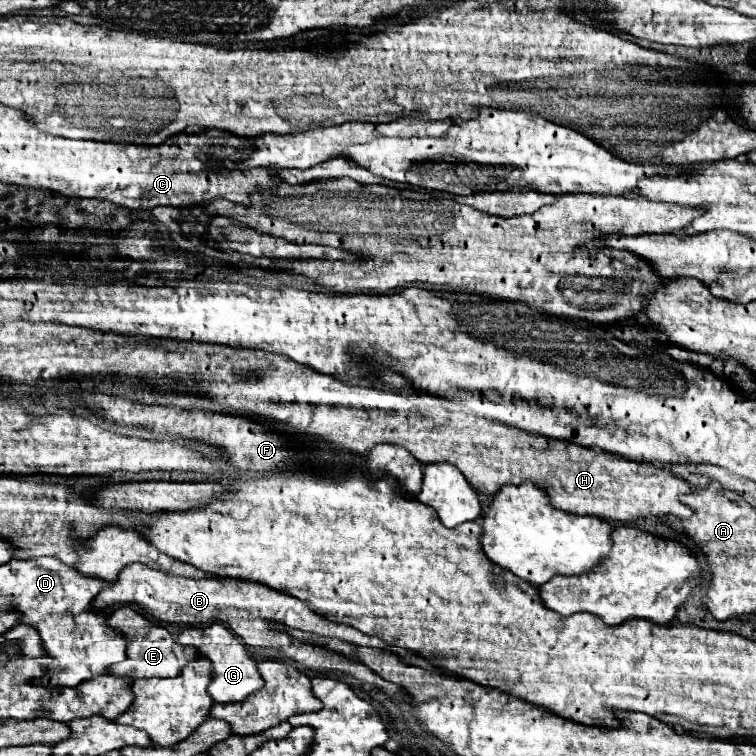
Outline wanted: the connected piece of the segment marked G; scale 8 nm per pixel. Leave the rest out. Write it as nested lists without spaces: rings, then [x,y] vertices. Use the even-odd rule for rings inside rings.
[[[212,623],[210,627],[192,627],[192,629],[184,629],[178,635],[178,643],[180,645],[190,645],[198,651],[200,657],[210,659],[212,665],[212,679],[210,679],[210,697],[216,703],[236,703],[246,699],[250,693],[258,691],[264,681],[254,665],[254,661],[248,657],[244,643],[240,639],[234,637],[234,633],[230,629],[226,629],[220,623]]]

